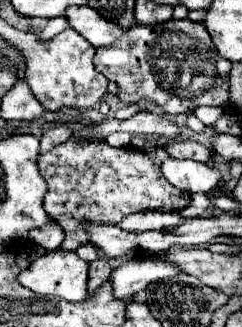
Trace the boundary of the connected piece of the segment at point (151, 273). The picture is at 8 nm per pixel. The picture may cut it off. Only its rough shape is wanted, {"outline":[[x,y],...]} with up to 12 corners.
{"outline":[[156,256],[114,270],[116,298],[130,298],[154,280],[182,270]]}

